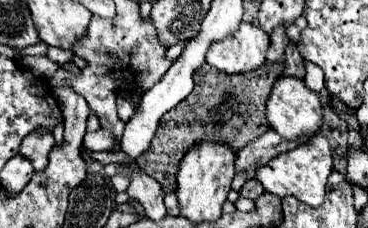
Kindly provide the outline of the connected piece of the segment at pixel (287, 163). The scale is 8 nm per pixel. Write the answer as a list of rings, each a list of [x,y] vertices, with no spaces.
[[[314,135],[306,143],[298,145],[292,151],[280,153],[274,159],[270,159],[266,165],[260,165],[256,169],[256,179],[264,185],[264,189],[278,197],[296,197],[312,207],[318,207],[324,203],[326,197],[326,179],[332,173],[332,151],[328,145],[328,139],[324,135]]]

